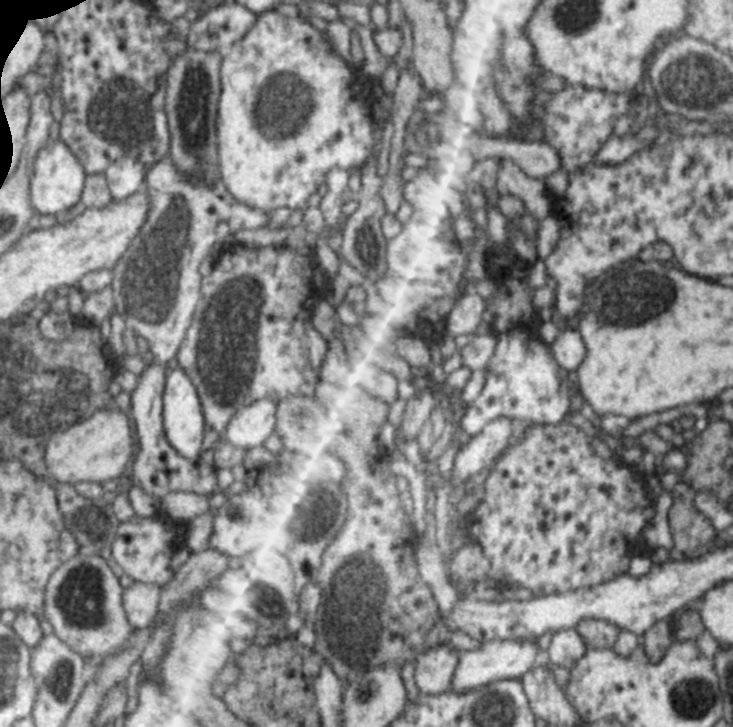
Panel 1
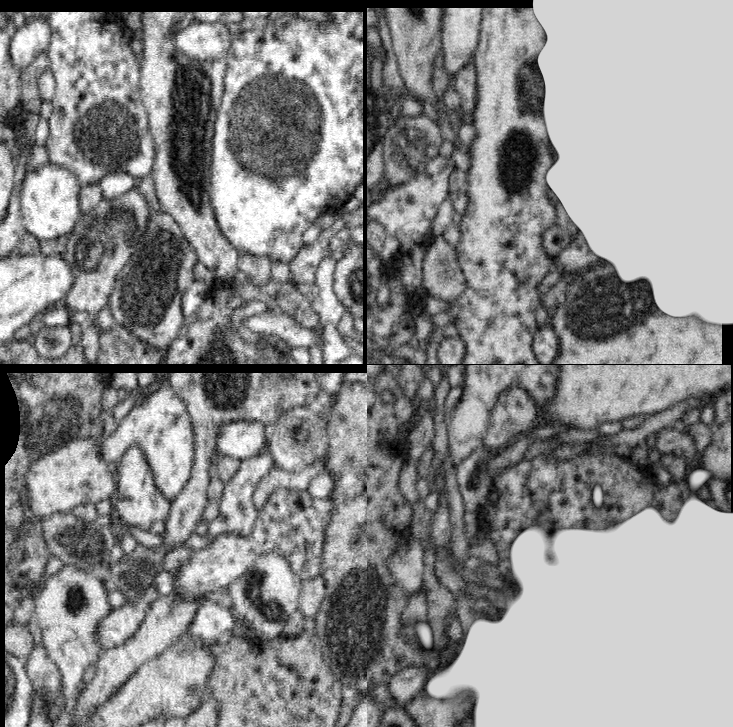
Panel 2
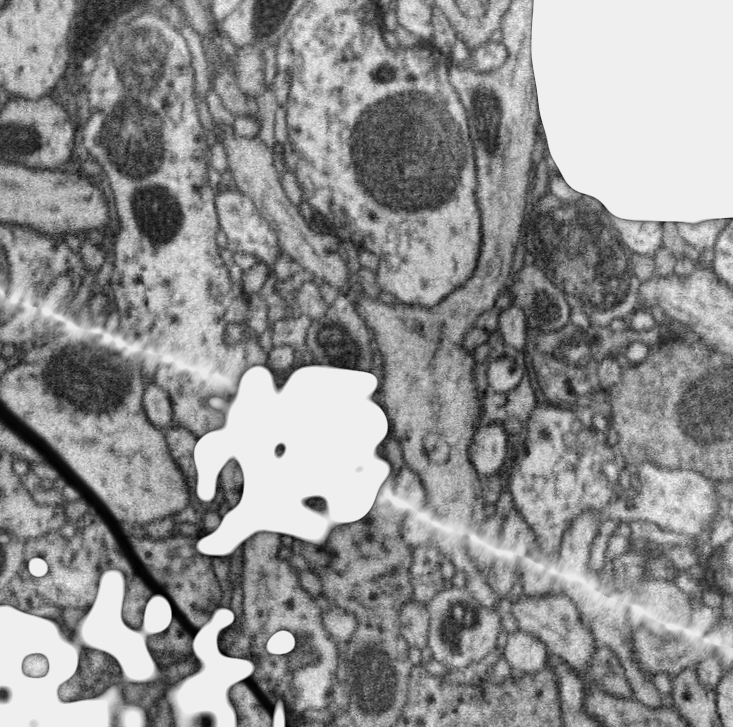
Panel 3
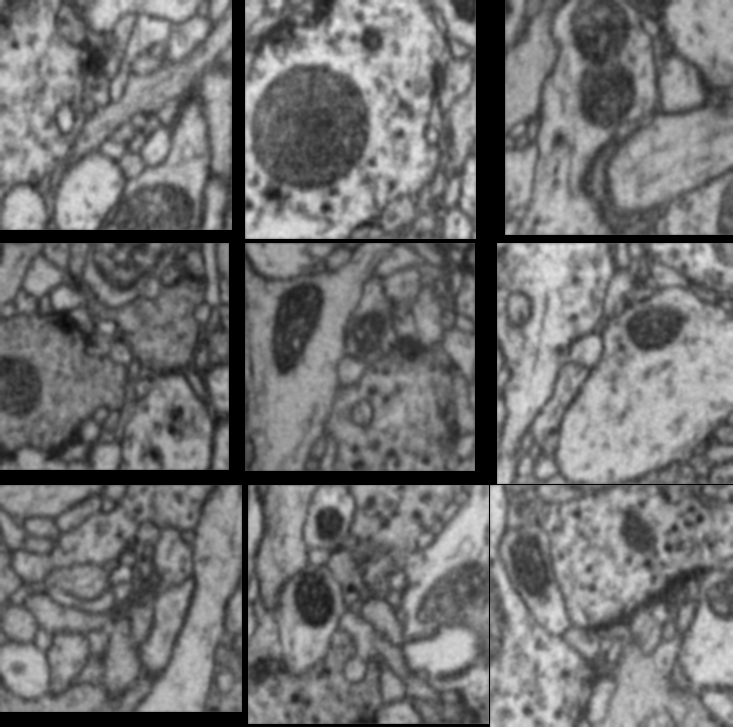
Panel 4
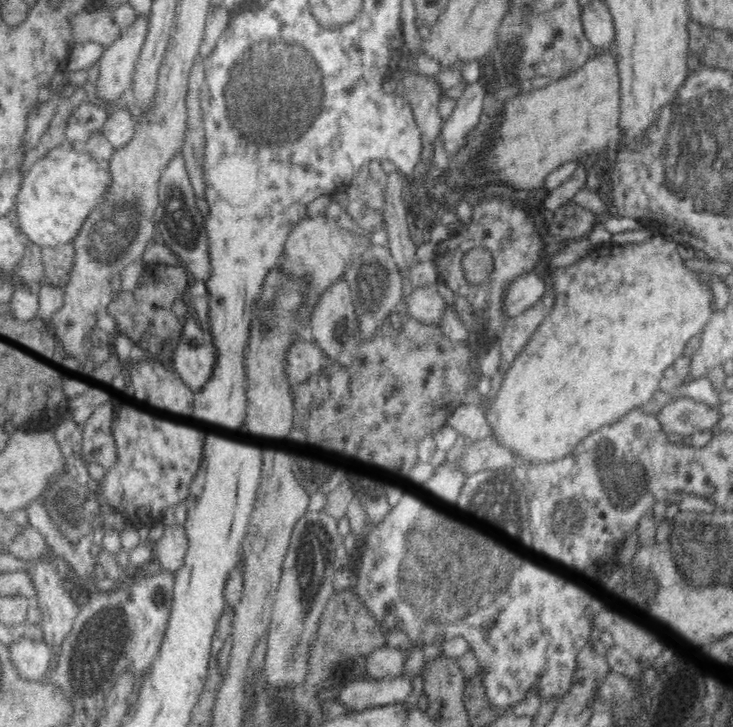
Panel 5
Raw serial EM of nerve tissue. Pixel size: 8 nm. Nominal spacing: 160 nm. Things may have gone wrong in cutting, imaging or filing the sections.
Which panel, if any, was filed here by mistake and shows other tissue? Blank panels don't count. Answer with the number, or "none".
none

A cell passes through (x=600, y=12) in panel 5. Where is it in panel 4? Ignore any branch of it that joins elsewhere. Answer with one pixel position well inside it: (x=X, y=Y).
(x=679, y=88)

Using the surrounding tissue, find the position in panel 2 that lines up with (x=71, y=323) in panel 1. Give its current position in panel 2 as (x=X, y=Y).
(x=64, y=341)

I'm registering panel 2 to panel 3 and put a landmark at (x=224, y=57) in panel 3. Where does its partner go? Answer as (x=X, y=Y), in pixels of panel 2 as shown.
(x=441, y=15)

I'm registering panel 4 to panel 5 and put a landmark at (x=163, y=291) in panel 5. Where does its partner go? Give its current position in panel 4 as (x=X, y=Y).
(x=183, y=302)

